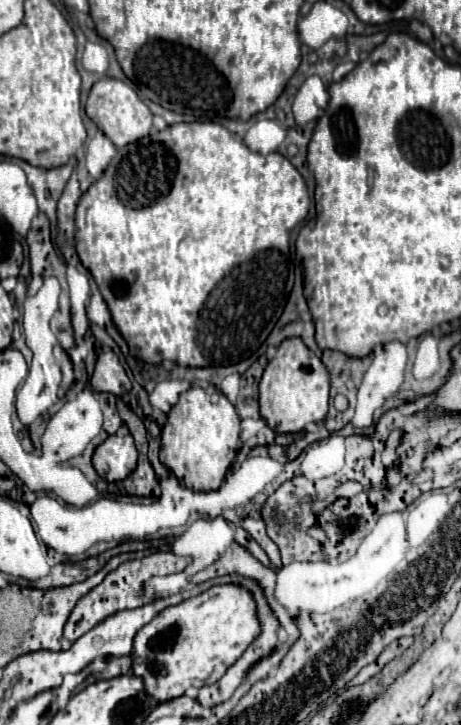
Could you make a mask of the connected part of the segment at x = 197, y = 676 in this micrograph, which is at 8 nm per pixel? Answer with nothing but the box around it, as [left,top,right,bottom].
[133,586,261,702]

